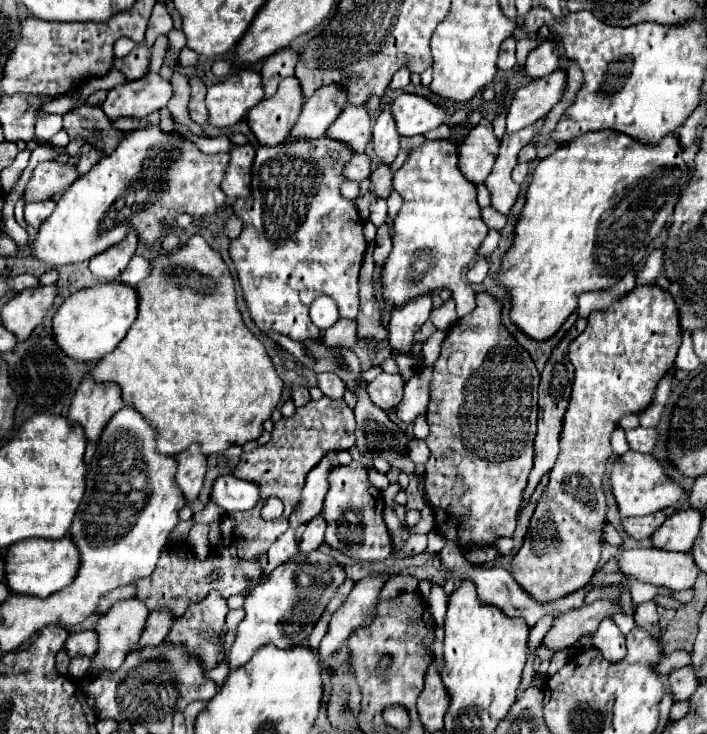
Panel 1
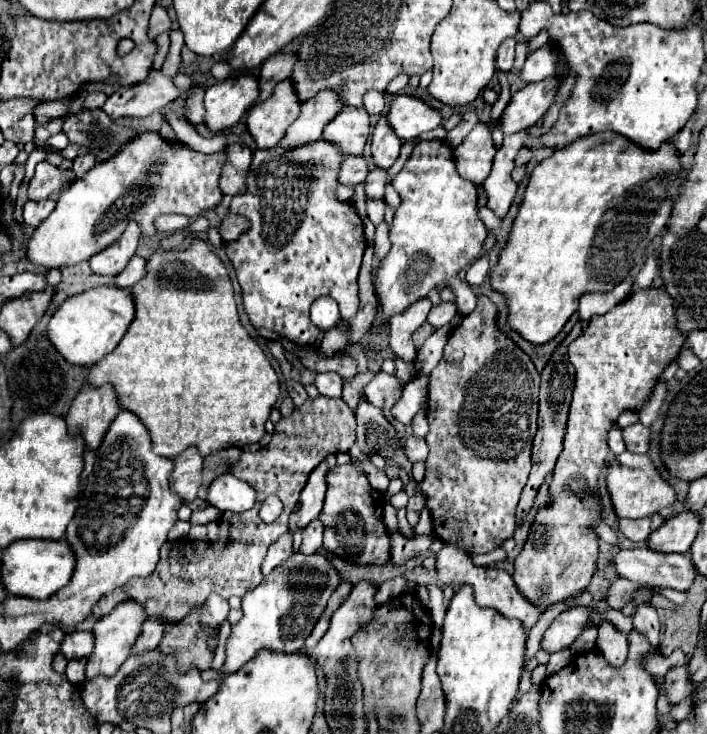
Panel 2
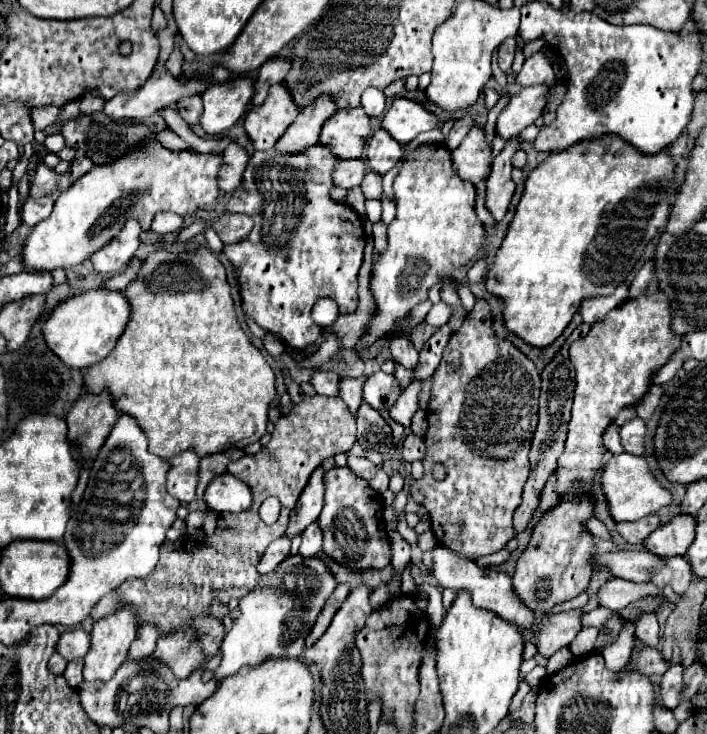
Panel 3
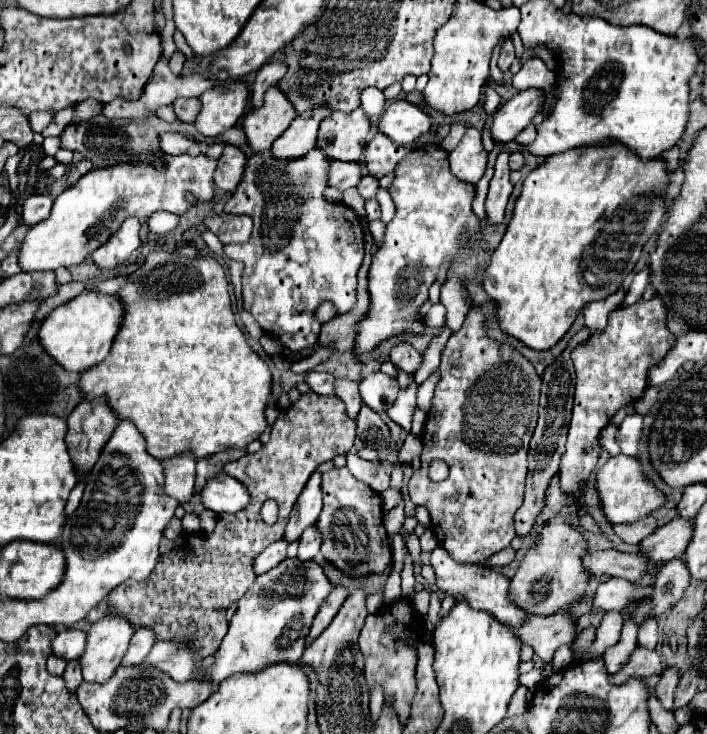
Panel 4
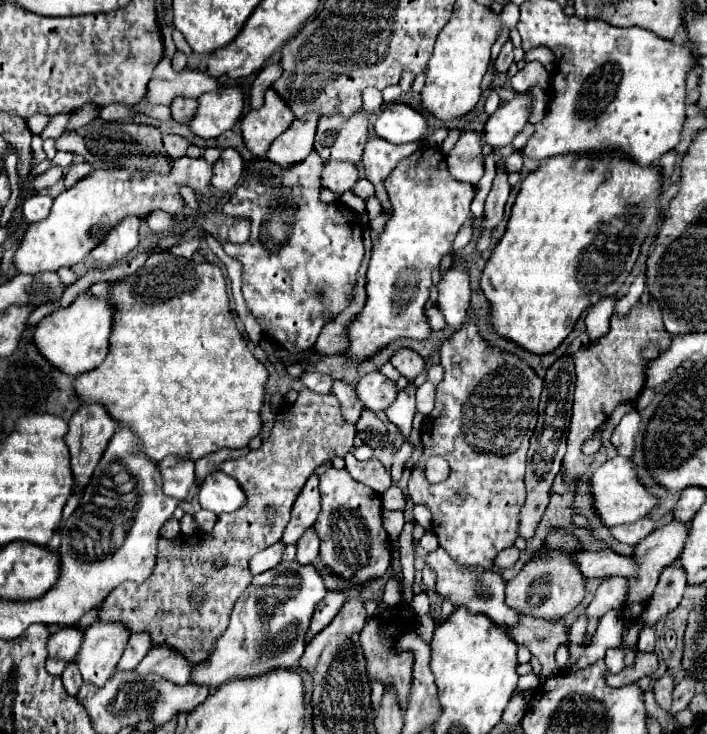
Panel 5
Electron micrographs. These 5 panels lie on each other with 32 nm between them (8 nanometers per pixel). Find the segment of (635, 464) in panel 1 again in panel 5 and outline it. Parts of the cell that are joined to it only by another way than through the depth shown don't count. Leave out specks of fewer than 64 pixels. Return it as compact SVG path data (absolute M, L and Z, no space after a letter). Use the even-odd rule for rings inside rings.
M616 456L608 460L598 470L592 472L590 480L592 480L592 496L596 498L596 510L608 528L618 524L632 524L644 518L658 504L658 498L638 480L636 464L630 458Z

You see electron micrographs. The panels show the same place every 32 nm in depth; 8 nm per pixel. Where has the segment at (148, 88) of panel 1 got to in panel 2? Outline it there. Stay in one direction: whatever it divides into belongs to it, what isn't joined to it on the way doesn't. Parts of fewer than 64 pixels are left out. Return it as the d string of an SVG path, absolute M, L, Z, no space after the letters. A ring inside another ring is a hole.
M152 70L148 80L132 86L120 86L114 94L108 96L102 110L112 118L144 118L156 110L162 110L178 98L178 90L172 78L166 78L162 72Z

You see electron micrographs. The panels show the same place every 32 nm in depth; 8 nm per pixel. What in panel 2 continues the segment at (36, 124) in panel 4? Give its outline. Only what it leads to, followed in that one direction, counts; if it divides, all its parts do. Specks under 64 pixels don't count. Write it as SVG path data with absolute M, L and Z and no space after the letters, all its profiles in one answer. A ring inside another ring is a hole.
M58 100L58 102L44 102L40 104L36 110L34 110L34 116L36 116L36 122L46 122L54 116L64 116L68 112L68 106L70 106L70 100Z

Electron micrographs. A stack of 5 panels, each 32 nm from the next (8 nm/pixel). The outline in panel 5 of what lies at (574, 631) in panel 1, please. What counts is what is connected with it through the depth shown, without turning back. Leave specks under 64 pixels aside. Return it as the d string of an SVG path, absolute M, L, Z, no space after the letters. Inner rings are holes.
M520 616L520 622L510 628L512 640L530 648L532 656L536 656L542 664L542 676L558 674L558 666L550 666L554 662L554 652L560 644L568 644L570 630L564 626L564 620L536 620L534 616Z

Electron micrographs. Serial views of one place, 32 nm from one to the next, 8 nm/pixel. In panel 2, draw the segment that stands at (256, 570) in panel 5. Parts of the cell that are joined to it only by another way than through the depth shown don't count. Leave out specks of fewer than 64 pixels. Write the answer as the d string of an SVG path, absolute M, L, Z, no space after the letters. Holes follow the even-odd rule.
M286 532L284 536L280 536L280 540L276 540L270 548L268 548L268 554L262 562L262 572L264 576L270 574L276 566L280 566L284 560L288 560L292 554L294 554L294 548L292 548L294 540L292 540L292 532Z

